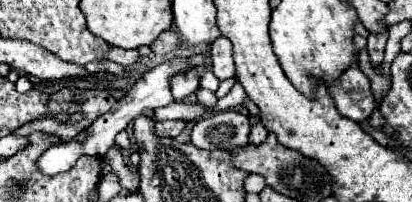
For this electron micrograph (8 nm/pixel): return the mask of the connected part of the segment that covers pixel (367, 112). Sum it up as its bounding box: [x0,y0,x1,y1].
[330,59,378,123]

